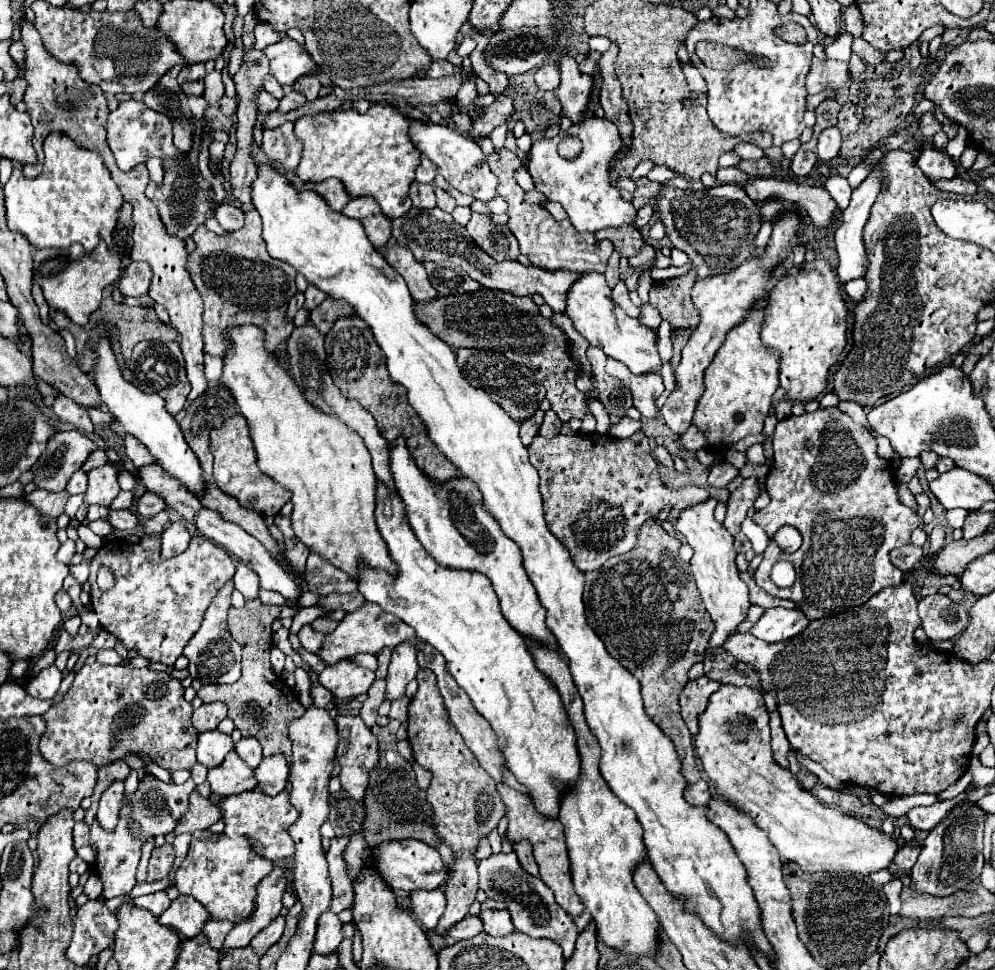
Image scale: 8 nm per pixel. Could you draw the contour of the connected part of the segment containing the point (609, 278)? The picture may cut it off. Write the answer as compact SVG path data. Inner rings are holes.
M614 251L609 258L608 268L606 268L606 272L604 272L606 282L608 282L608 286L610 286L610 288L614 288L614 286L620 282L620 258L621 256L618 254L618 252Z

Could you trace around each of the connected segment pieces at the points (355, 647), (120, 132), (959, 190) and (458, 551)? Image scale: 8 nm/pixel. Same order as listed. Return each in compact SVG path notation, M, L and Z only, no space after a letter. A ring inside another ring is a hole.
M366 602L364 608L358 608L356 612L350 612L342 618L342 622L338 624L338 628L328 634L324 638L322 644L322 652L318 654L326 664L334 664L340 662L344 658L356 656L360 652L370 652L370 654L378 654L382 648L396 648L402 642L410 642L416 648L422 648L424 642L416 636L414 628L410 628L408 624L402 624L402 620L398 620L396 616L390 616L386 612L382 612L382 608L378 608L375 603Z
M128 100L120 102L120 106L110 112L108 116L108 146L112 148L118 168L128 172L138 164L144 164L148 158L172 158L178 160L184 156L182 150L178 150L172 142L172 120L162 114L146 108L146 104L138 100Z
M952 178L952 180L940 180L940 182L934 182L934 186L938 186L940 190L946 190L946 192L954 192L954 194L962 194L962 196L974 196L978 192L978 186L976 182L972 180L966 180L966 178Z
M402 438L390 444L390 466L396 490L406 506L406 518L426 552L440 566L488 576L500 600L502 614L510 626L522 636L538 642L542 648L558 652L558 642L546 628L546 610L542 608L538 594L534 592L534 586L522 566L520 548L508 536L504 536L504 532L498 528L498 522L482 508L482 494L478 488L474 488L472 480L454 478L442 486L434 484L422 474L420 468L416 468Z

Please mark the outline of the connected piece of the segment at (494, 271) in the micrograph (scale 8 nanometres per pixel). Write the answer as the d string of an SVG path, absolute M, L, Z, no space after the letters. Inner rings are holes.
M412 208L404 216L396 218L392 222L392 238L404 248L408 248L418 262L460 262L460 268L468 272L476 282L480 282L486 288L500 288L510 290L518 296L532 296L540 294L546 304L554 312L562 312L566 308L566 288L570 288L570 280L574 280L574 272L542 272L542 268L534 266L522 266L520 262L496 262L486 252L482 252L474 240L470 240L470 234L466 228L458 228L454 224L452 216L440 210L418 210Z

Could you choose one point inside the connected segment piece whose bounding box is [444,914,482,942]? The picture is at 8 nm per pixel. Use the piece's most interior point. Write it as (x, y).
(471, 925)

